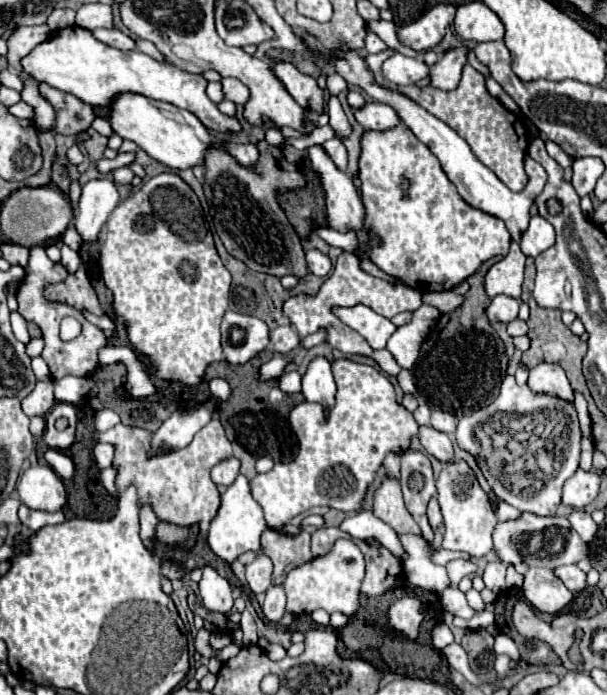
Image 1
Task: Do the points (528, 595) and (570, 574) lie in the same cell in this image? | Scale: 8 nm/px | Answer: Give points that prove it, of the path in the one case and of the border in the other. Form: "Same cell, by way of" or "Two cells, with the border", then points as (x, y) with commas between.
Two cells, with the border (553, 570), (553, 573), (563, 582), (563, 585), (565, 585), (565, 587), (567, 587), (567, 589), (569, 589), (569, 591), (572, 591), (574, 594)

